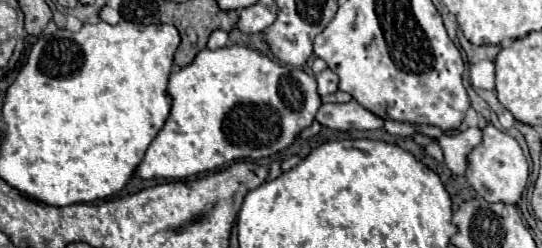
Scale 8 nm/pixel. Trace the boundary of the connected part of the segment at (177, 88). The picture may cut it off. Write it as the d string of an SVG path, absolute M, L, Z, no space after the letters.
M245 46L201 50L189 66L179 68L169 76L167 94L171 98L169 118L151 142L141 164L135 168L135 178L189 178L215 170L225 162L273 156L293 144L297 134L315 120L321 106L321 96L317 94L317 82L313 76L293 66L279 66Z

